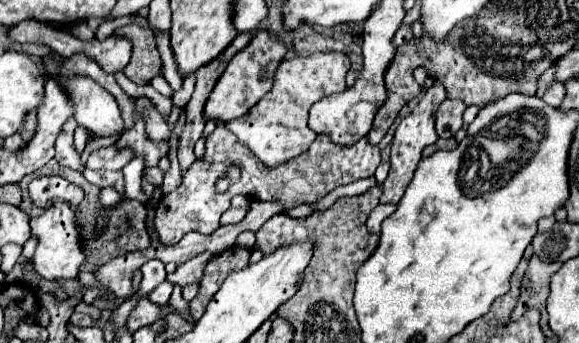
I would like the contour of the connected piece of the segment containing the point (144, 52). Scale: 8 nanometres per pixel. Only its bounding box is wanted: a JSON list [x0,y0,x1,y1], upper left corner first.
[117,23,161,85]

